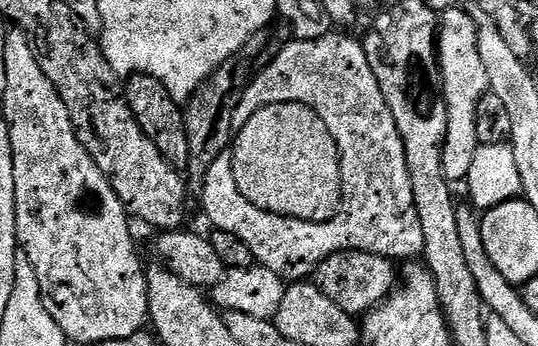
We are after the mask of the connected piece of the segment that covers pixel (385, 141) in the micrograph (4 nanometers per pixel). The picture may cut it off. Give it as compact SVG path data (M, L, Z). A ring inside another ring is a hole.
M336 33L318 39L297 39L292 42L249 80L249 88L245 90L235 109L233 122L242 125L261 107L286 101L302 103L318 112L330 130L331 137L338 143L341 158L342 203L338 214L335 218L321 223L297 222L260 214L257 208L250 206L240 195L233 176L232 159L227 153L211 165L203 183L200 184L204 213L216 230L234 233L235 237L246 242L254 260L260 266L271 269L287 283L306 280L318 264L327 256L337 252L369 252L394 261L416 260L423 252L423 225L419 225L415 213L415 201L411 197L407 153L403 149L403 137L399 137L395 117L391 117L391 109L383 97L383 89L379 89L379 81L375 81L375 73L371 73L364 42L360 38L352 39L349 35L336 35Z

